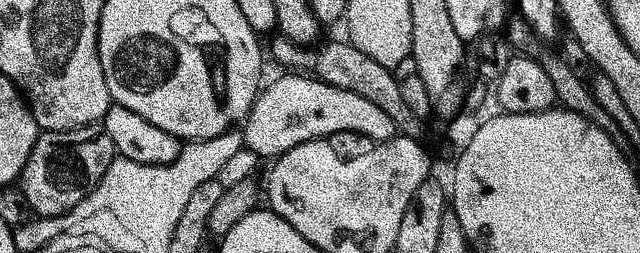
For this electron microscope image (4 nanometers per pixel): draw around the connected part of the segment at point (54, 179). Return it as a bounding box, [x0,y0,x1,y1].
[21,127,117,218]

